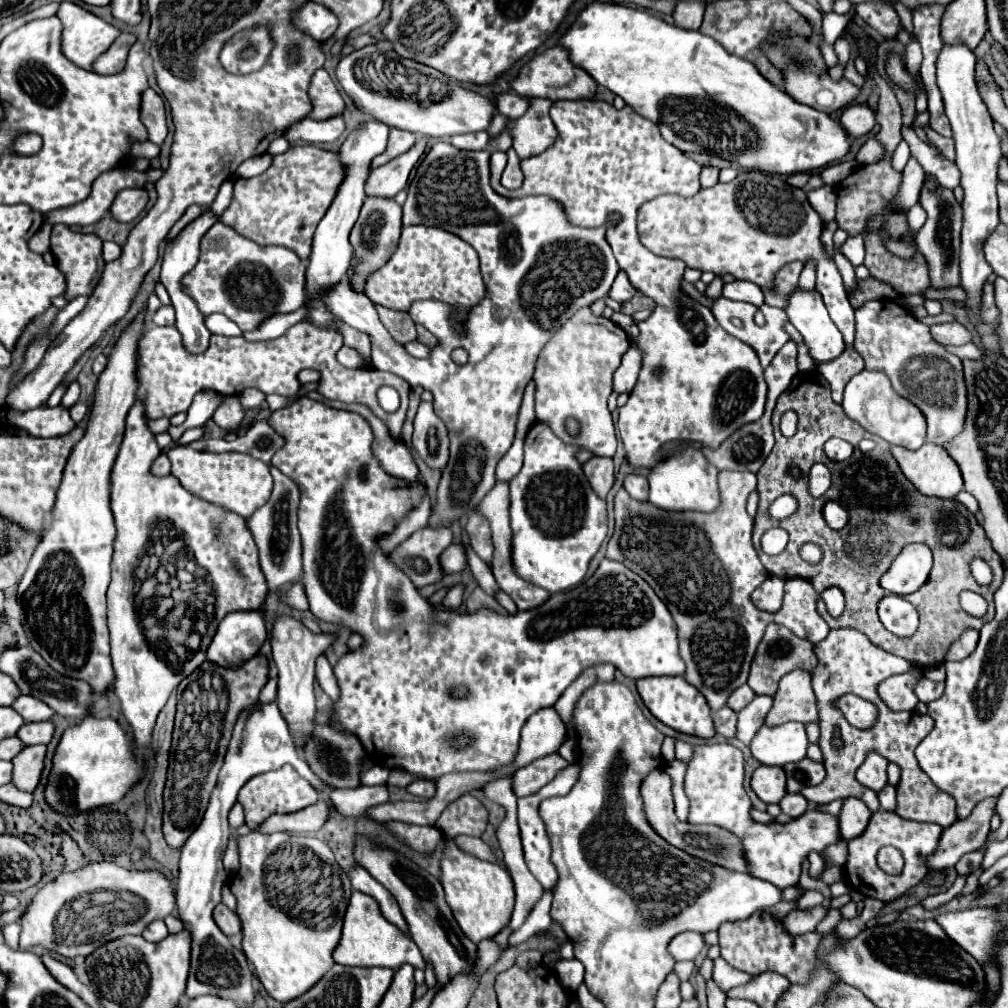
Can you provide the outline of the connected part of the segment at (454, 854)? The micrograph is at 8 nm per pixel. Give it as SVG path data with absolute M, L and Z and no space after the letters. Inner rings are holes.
M446 839L446 857L442 859L442 887L454 919L470 941L480 943L484 939L492 939L508 925L514 909L514 883L506 867L466 855L452 843L452 839Z

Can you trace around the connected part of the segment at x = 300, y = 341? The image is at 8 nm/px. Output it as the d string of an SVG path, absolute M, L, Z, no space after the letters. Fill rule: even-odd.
M300 321L296 327L288 329L282 337L272 341L258 341L250 343L242 335L240 337L224 337L224 335L212 335L210 347L194 355L186 351L182 345L182 333L176 327L150 327L144 337L140 339L140 369L138 369L138 399L144 399L146 403L146 415L150 419L158 417L172 417L180 411L186 411L194 399L196 393L206 389L230 389L230 391L216 391L220 395L230 393L238 395L248 387L256 387L266 395L296 395L300 383L298 383L298 371L302 369L316 369L320 371L318 381L318 393L332 401L342 403L362 403L376 413L388 427L388 433L392 437L400 437L402 423L406 419L408 411L408 393L410 385L390 373L378 371L378 369L346 369L340 363L336 363L336 353L344 345L344 337L338 329L320 327L308 321ZM380 385L392 385L400 393L400 409L396 413L386 413L380 409L376 401L376 389Z

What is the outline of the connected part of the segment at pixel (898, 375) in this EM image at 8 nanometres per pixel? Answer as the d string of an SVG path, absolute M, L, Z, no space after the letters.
M866 301L856 309L854 349L862 355L866 369L884 371L890 377L894 391L924 413L928 423L926 443L946 447L964 431L968 393L962 361L936 343L928 327L918 323L910 309L894 301Z

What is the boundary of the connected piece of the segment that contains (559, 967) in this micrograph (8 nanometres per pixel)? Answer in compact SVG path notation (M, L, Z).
M562 959L556 963L556 975L558 975L562 987L568 989L570 993L574 993L584 981L584 965L576 959L570 959L570 961Z

